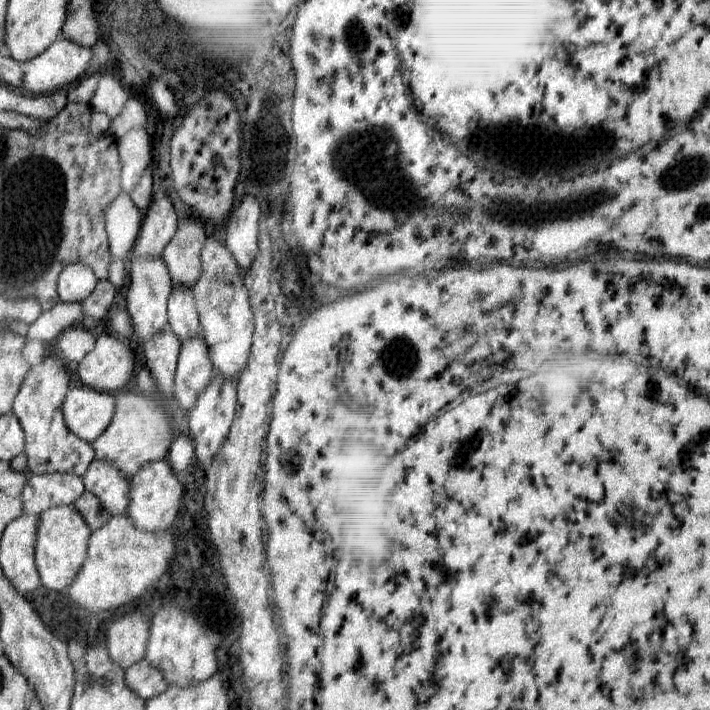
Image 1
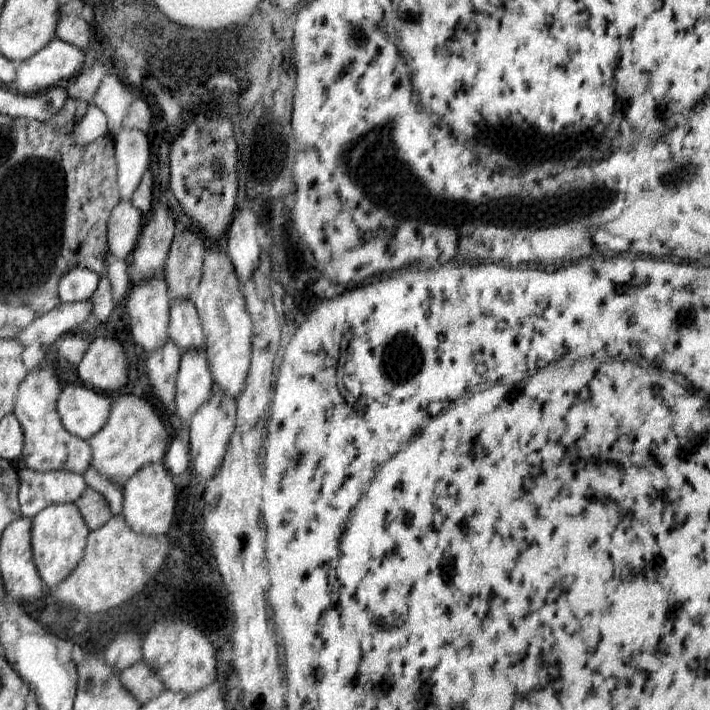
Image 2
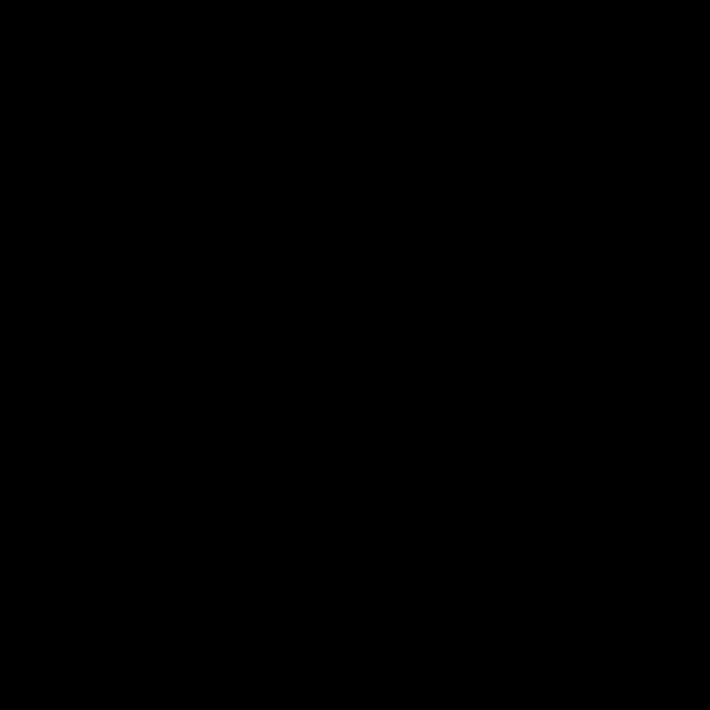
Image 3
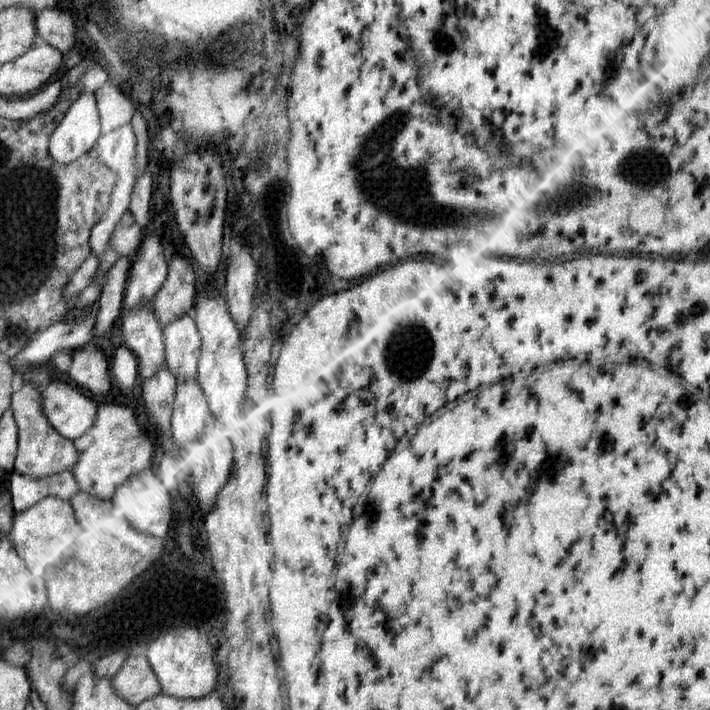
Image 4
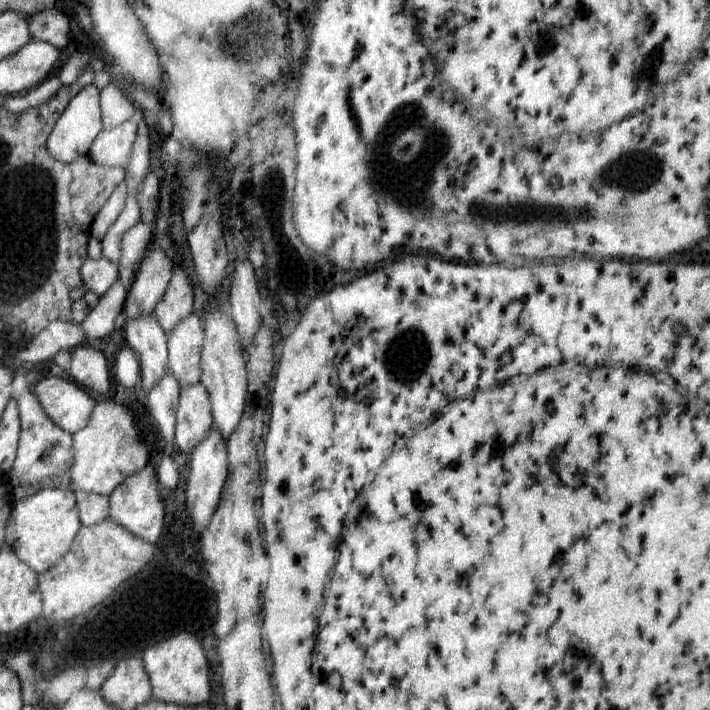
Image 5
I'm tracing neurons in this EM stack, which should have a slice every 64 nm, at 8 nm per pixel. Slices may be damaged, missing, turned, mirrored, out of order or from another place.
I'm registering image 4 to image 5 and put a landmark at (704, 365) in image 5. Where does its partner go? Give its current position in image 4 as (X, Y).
(708, 361)

